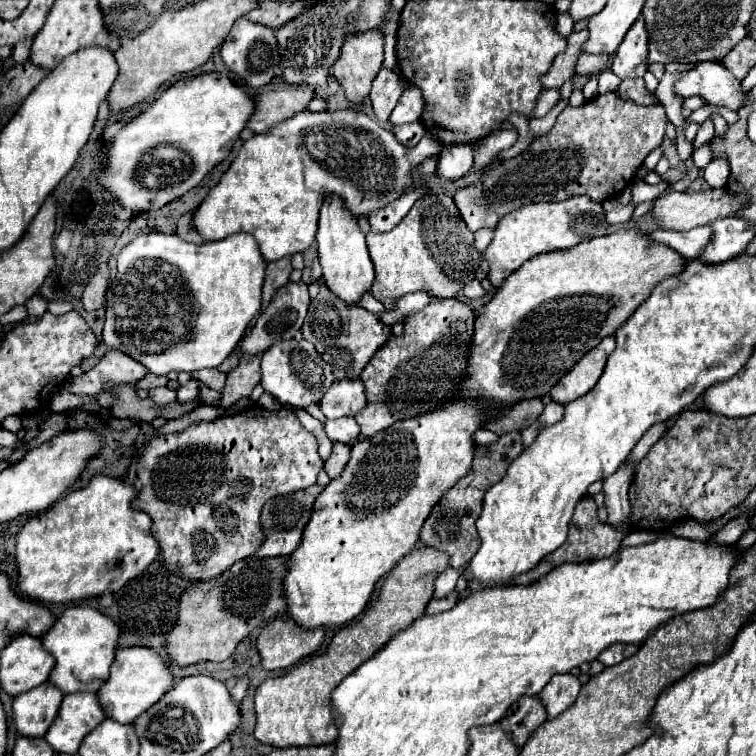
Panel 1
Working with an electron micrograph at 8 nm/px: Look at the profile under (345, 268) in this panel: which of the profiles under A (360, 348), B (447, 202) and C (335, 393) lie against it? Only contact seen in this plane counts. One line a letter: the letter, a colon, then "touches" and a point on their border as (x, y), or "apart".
A: touches (336, 296)
B: touches (372, 262)
C: apart

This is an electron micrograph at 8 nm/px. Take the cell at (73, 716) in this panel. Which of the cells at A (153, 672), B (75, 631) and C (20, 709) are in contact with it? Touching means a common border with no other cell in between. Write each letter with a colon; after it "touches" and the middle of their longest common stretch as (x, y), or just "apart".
A: touches (101, 705)
B: touches (82, 691)
C: touches (55, 717)

